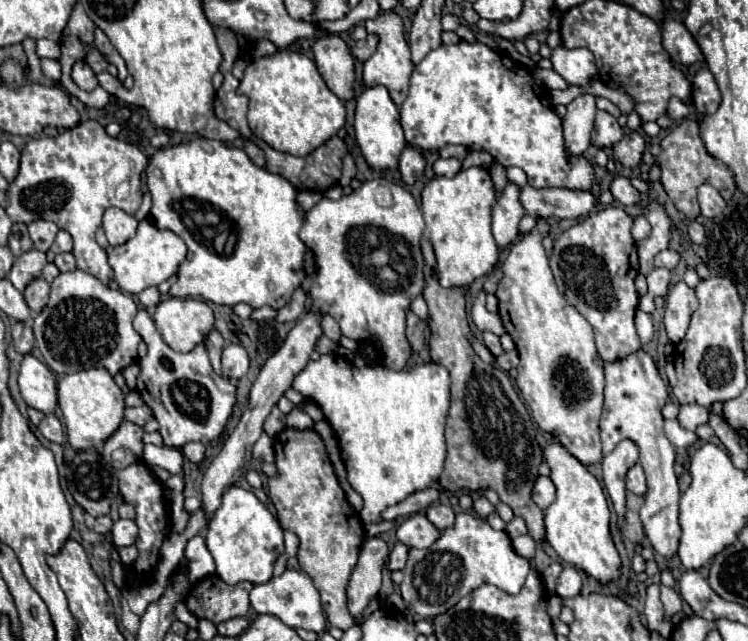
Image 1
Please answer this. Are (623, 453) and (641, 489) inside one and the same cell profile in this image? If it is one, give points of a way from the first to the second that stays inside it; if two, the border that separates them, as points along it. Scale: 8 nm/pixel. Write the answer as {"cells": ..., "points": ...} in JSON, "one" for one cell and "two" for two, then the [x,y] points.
{"cells":"two","points":[[626,490],[625,477],[627,476],[629,469],[631,469],[631,467],[633,467],[633,465],[636,465],[638,462]]}

